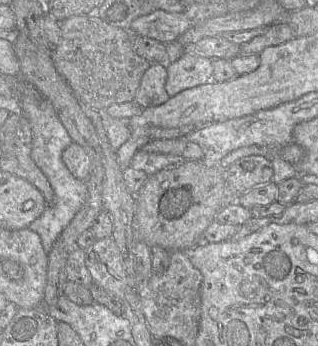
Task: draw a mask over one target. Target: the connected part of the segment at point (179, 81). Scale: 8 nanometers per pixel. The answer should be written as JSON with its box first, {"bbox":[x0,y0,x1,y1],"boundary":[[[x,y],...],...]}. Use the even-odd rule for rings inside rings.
{"bbox":[166,53,213,97],"boundary":[[[183,53],[167,67],[166,92],[170,97],[178,93],[203,85],[213,77],[212,59]]]}

